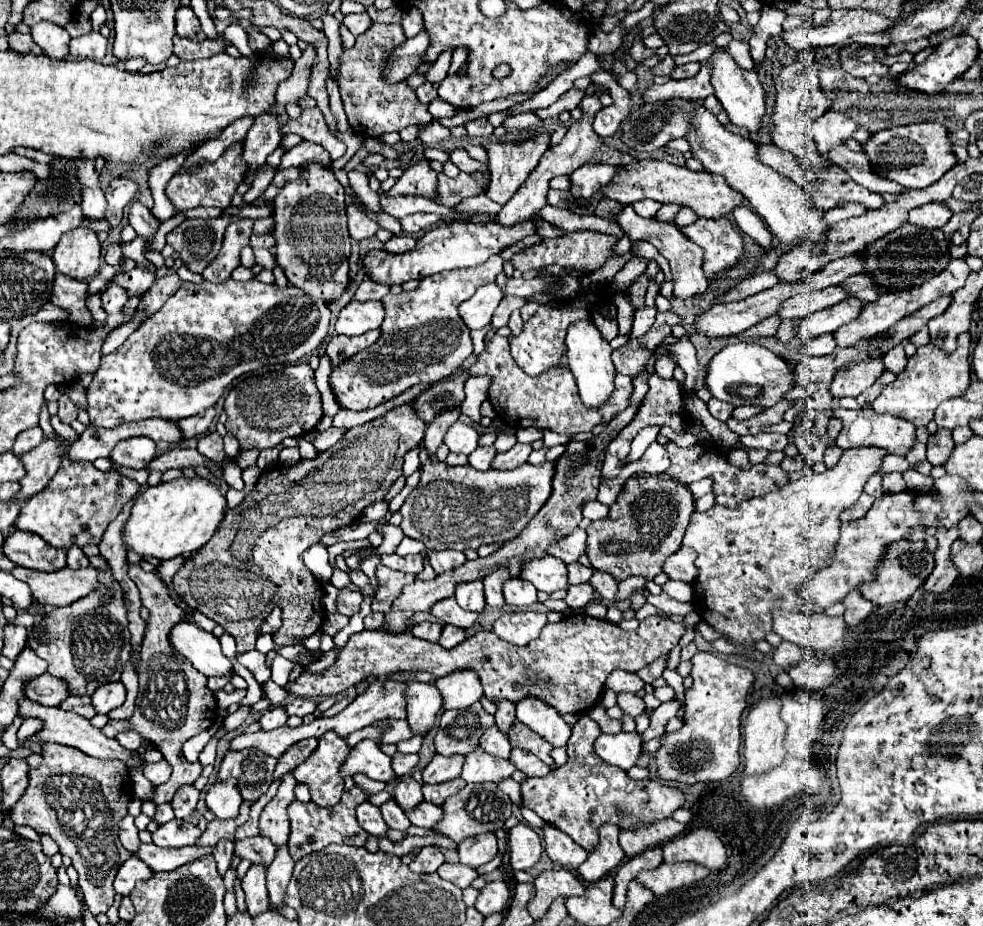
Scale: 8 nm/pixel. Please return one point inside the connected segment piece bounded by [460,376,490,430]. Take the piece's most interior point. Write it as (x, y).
(476, 389)

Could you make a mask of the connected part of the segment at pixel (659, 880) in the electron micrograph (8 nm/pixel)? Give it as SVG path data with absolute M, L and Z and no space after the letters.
M674 862L662 864L658 870L642 870L638 872L638 882L650 888L656 896L664 896L676 888L690 886L698 880L704 880L710 870L706 866L698 866L694 862Z

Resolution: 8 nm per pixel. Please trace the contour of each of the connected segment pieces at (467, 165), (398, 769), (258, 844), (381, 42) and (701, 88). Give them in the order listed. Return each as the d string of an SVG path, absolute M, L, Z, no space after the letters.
M456 148L456 150L448 152L448 158L460 168L460 171L468 172L468 174L474 173L483 167L483 164L480 165L480 162L470 158L468 152L462 150L462 148Z
M396 752L392 756L392 770L396 774L410 774L414 770L414 766L418 764L418 754L402 754L402 752Z
M258 834L254 838L246 838L242 842L236 842L234 852L240 858L248 858L252 864L270 864L274 860L276 846L270 842L270 838Z
M378 24L370 26L366 34L360 34L356 38L354 48L344 50L340 56L340 68L338 68L338 84L340 94L344 102L344 112L348 116L348 122L352 130L360 136L380 138L386 132L400 132L406 126L412 124L430 124L432 116L428 112L428 106L422 104L414 90L406 86L406 82L398 84L386 84L380 68L386 64L386 54L400 46L406 40L400 24Z
M706 66L700 68L700 72L686 80L670 80L662 86L652 84L642 92L642 104L648 102L666 102L674 98L682 100L704 100L706 96L714 94L714 88L710 84L710 70Z

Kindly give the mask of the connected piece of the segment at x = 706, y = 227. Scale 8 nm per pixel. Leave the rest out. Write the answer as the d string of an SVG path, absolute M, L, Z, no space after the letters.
M698 218L694 224L682 226L682 234L704 250L702 270L706 278L714 278L744 256L742 238L728 218Z

